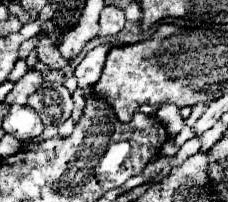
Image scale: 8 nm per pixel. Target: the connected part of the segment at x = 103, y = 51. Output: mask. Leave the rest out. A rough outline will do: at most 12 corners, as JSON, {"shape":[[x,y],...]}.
{"shape":[[99,44],[75,68],[79,88],[95,84],[113,44]]}

